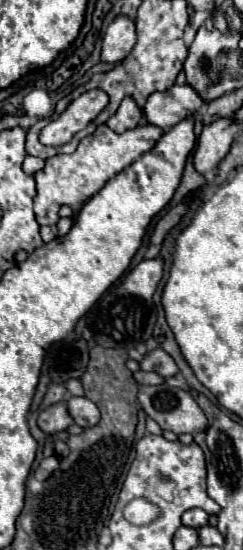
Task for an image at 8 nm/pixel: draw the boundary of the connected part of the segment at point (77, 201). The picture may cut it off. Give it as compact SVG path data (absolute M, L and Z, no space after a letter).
M100 125L96 131L88 137L84 137L76 151L70 155L54 155L46 159L46 167L36 173L36 189L38 195L34 197L34 213L40 225L56 225L58 223L58 211L62 205L82 205L88 201L94 193L98 193L108 179L112 179L116 173L126 169L130 163L134 163L142 153L150 151L156 141L160 139L162 129L154 125L136 127L134 131L126 131L122 135L116 135L110 127Z

